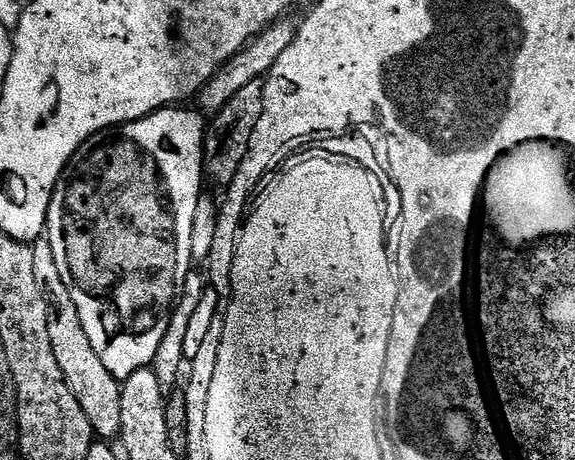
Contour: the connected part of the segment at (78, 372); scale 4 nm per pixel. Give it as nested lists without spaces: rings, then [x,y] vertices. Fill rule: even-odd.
[[[44,237],[39,238],[33,244],[32,251],[36,279],[43,286],[55,307],[55,313],[51,316],[49,323],[49,339],[52,340],[53,355],[60,365],[61,371],[64,372],[70,389],[84,408],[84,413],[88,415],[95,434],[104,441],[110,441],[112,437],[117,438],[122,432],[121,382],[117,381],[108,371],[100,357],[96,355],[96,351],[93,350],[92,343],[84,332],[83,320],[80,319],[79,312],[76,311],[76,305],[72,303],[71,293],[60,277],[59,267],[56,264],[50,241]]]

